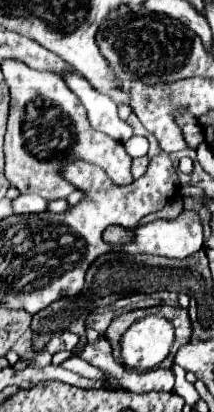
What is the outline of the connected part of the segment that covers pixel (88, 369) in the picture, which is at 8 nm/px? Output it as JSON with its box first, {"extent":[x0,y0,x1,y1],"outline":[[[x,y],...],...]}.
{"extent":[60,357,102,379],"outline":[[[80,357],[66,359],[60,367],[62,367],[62,369],[68,369],[68,371],[72,371],[72,373],[78,373],[78,375],[82,375],[82,377],[88,377],[88,379],[100,379],[100,377],[102,377],[96,367],[92,367],[90,363],[86,363],[86,361],[80,359]]]}

